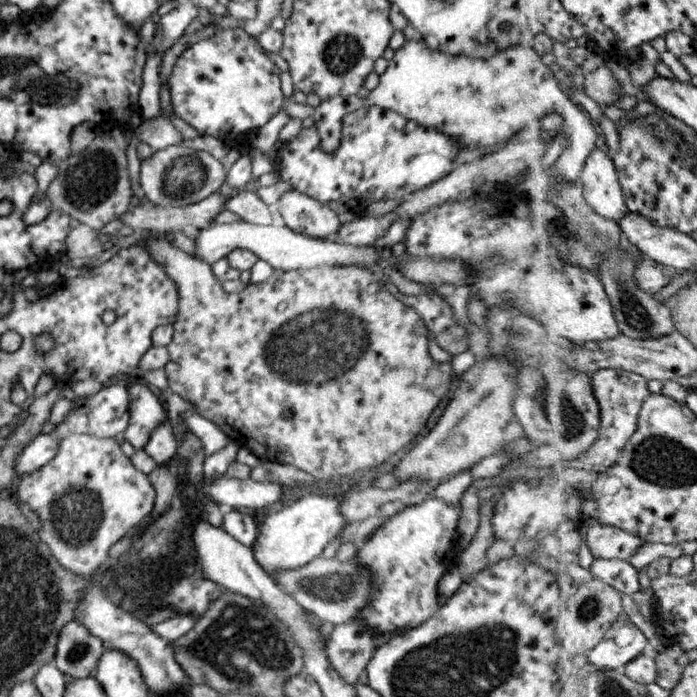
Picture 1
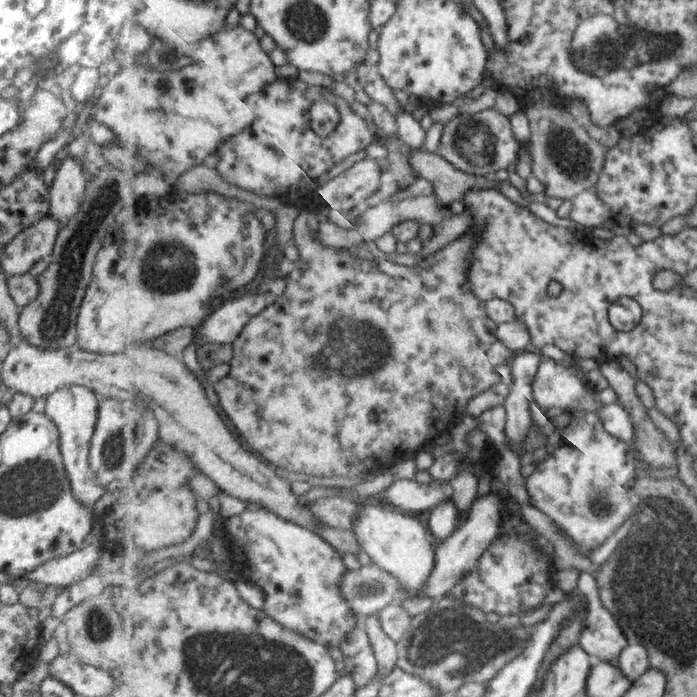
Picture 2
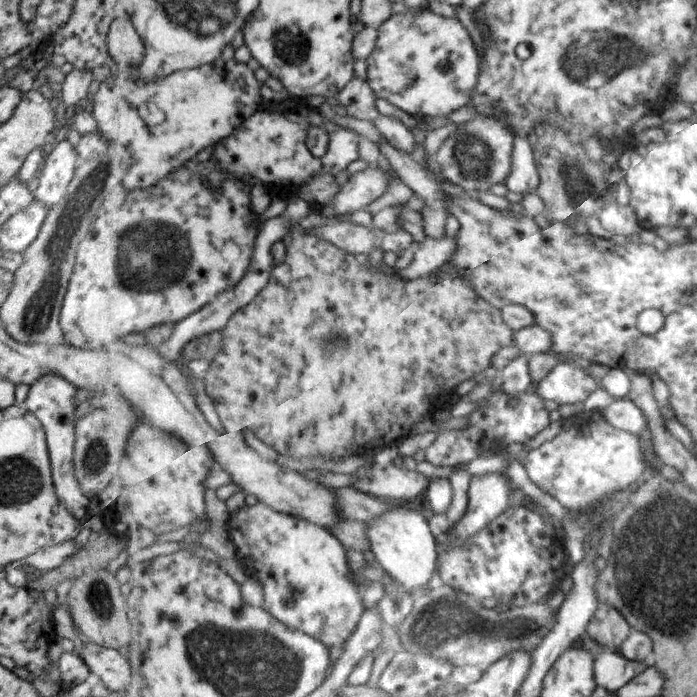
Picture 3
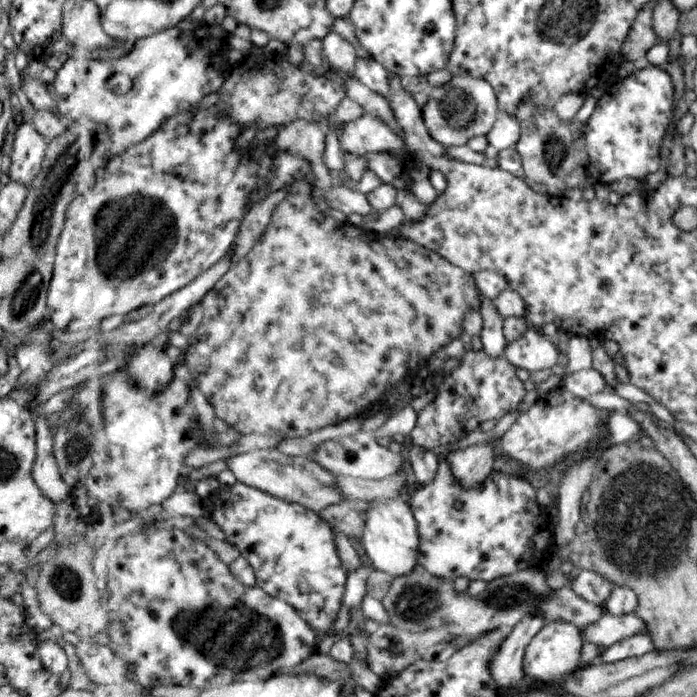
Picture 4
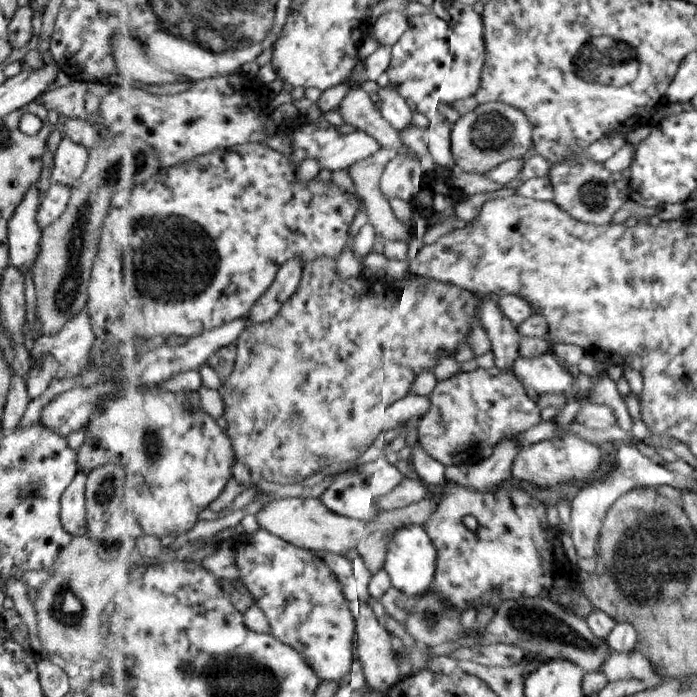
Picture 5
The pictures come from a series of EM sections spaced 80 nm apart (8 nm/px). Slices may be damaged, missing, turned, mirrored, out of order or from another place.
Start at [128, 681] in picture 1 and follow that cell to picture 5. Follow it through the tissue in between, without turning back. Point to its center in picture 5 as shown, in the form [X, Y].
[555, 689]

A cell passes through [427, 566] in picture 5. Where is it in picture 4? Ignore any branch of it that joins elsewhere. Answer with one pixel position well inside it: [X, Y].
[392, 539]

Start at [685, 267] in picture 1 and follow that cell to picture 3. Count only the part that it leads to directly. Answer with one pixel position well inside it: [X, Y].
[21, 230]

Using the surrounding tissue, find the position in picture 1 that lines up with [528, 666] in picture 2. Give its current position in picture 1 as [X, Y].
[156, 676]

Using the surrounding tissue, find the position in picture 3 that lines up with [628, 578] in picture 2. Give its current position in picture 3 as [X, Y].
[630, 564]

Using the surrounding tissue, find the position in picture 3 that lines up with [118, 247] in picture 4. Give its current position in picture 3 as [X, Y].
[140, 263]

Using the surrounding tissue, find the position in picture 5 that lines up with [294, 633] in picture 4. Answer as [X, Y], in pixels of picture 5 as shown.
[302, 677]

